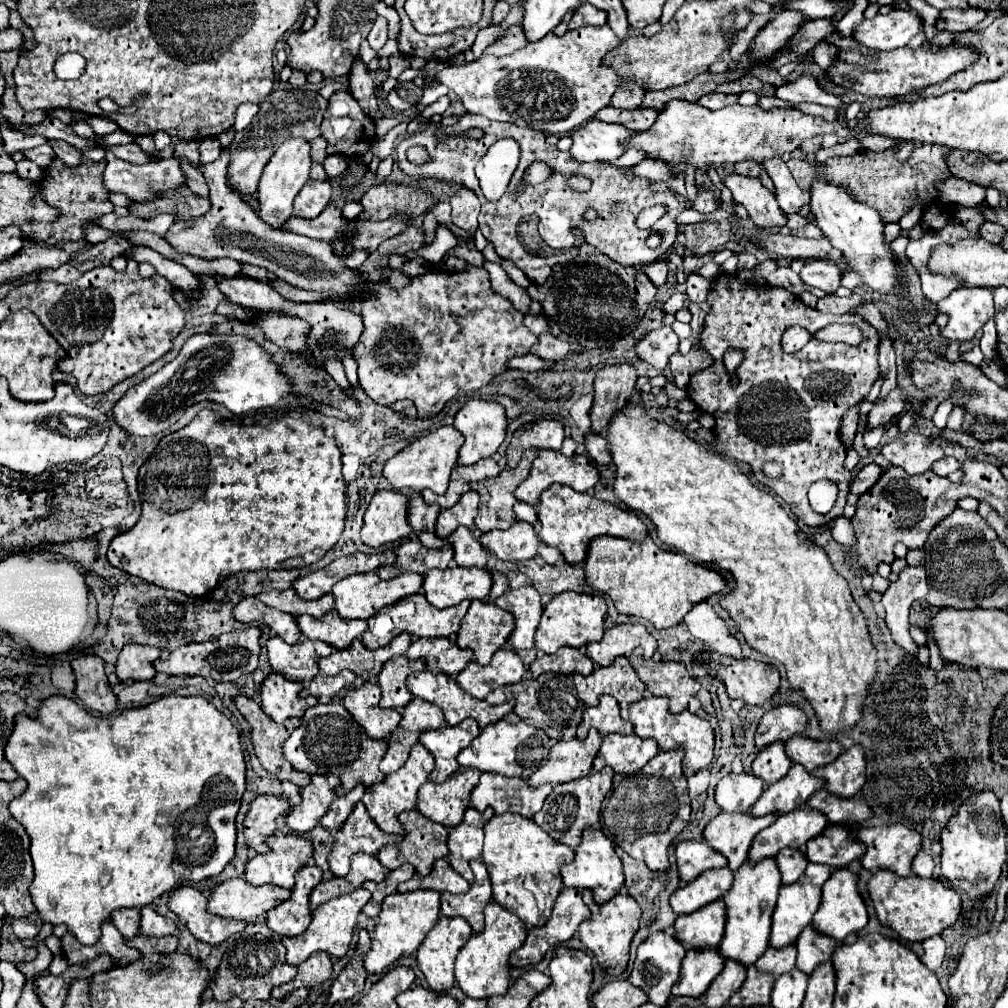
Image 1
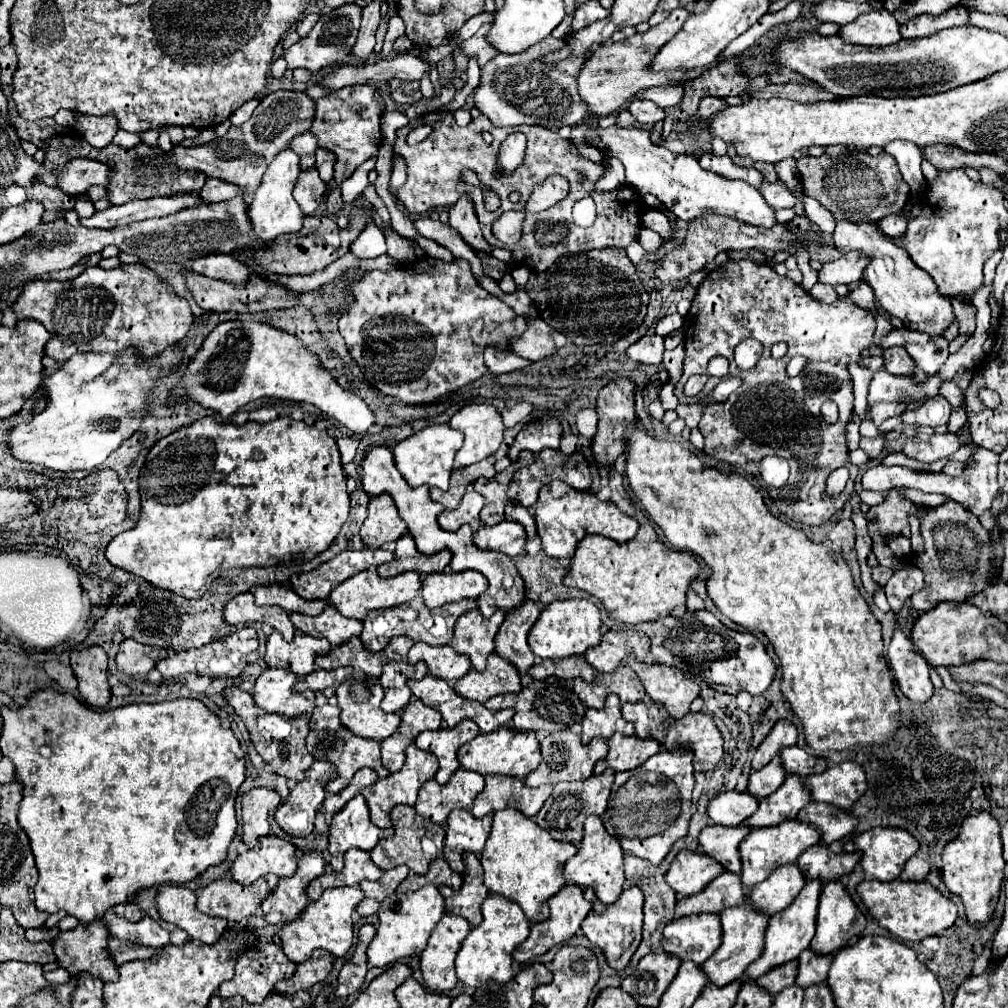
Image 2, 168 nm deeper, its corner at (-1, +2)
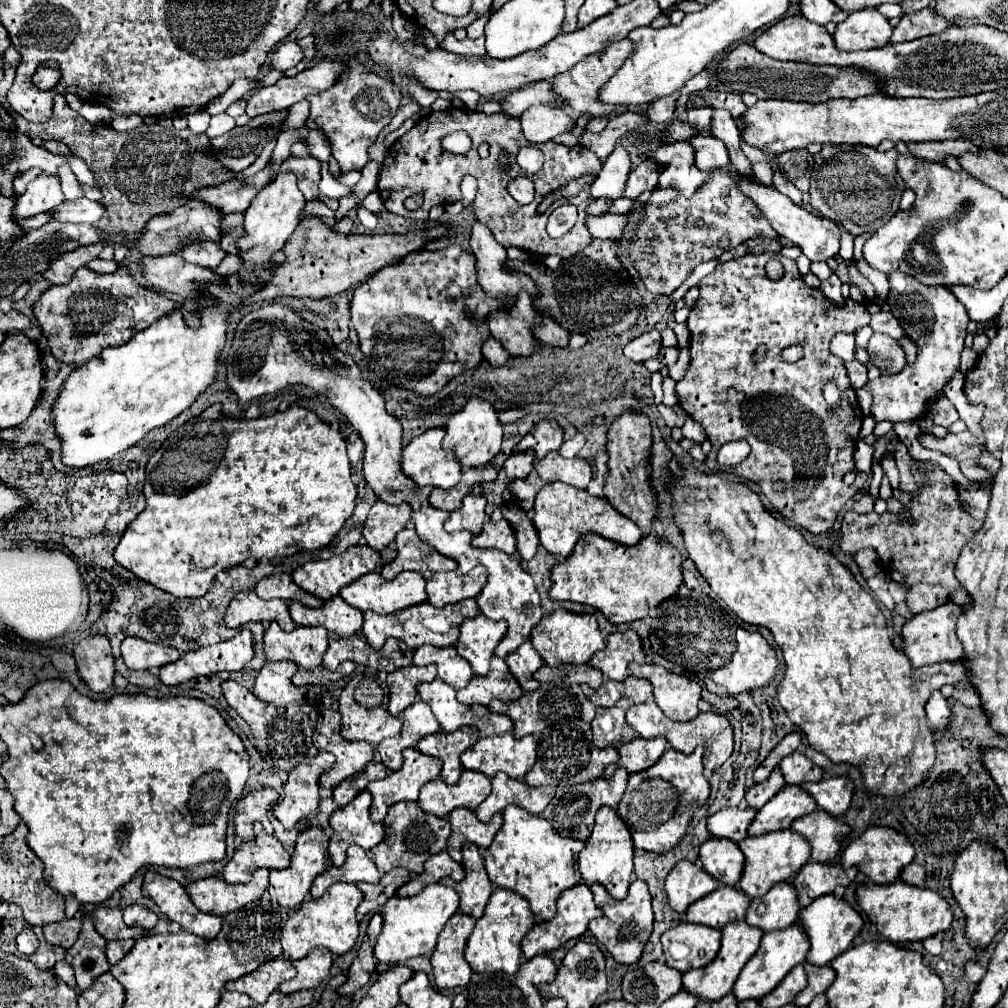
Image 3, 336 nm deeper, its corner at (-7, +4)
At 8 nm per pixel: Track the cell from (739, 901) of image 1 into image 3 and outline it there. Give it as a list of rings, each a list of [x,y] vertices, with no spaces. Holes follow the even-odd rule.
[[[731,922],[721,932],[723,932],[723,940],[721,940],[721,948],[719,948],[719,954],[713,960],[713,964],[707,964],[705,968],[699,968],[697,972],[683,974],[683,990],[695,994],[703,1002],[717,1002],[731,992],[741,968],[757,952],[759,940],[763,936],[761,930],[749,928],[749,924],[743,924],[743,922]]]

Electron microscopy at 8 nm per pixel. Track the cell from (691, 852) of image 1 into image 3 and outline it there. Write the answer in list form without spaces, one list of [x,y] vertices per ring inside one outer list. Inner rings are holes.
[[[681,860],[665,880],[669,906],[679,914],[683,914],[689,908],[689,904],[707,896],[715,888],[717,888],[717,880],[705,874],[701,866],[691,864],[687,860]]]

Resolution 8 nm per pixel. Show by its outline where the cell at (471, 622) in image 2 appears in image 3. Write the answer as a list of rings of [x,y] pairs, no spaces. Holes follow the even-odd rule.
[[[481,614],[461,624],[457,652],[471,664],[477,676],[485,676],[489,672],[493,650],[501,642],[501,636],[505,636],[505,632],[507,632],[505,620],[493,622]]]

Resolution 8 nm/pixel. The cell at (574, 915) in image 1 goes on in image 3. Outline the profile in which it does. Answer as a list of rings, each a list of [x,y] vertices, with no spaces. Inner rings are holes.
[[[577,884],[577,886],[569,888],[569,890],[565,890],[559,896],[559,900],[557,900],[557,914],[555,914],[555,918],[553,920],[547,920],[547,922],[537,922],[531,928],[531,932],[525,936],[525,940],[521,942],[521,948],[523,948],[525,958],[529,960],[529,958],[533,958],[537,954],[545,954],[545,952],[557,950],[567,940],[583,936],[583,932],[587,930],[589,920],[593,920],[597,916],[601,916],[601,910],[595,906],[593,894],[591,894],[591,890],[585,884]]]

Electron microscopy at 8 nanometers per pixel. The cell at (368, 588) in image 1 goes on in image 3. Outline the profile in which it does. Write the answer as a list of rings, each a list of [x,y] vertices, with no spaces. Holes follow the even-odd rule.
[[[369,572],[369,576],[361,576],[361,580],[355,580],[353,584],[349,584],[349,588],[341,588],[339,596],[353,608],[359,608],[361,612],[373,610],[377,614],[393,614],[397,610],[427,602],[425,578],[417,572],[401,572],[395,580],[383,580],[377,572]]]

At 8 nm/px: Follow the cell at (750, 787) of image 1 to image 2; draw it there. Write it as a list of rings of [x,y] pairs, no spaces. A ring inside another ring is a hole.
[[[727,790],[717,794],[707,808],[707,814],[713,824],[723,826],[739,826],[743,820],[747,820],[759,806],[759,800],[753,794],[739,792],[739,790]]]

